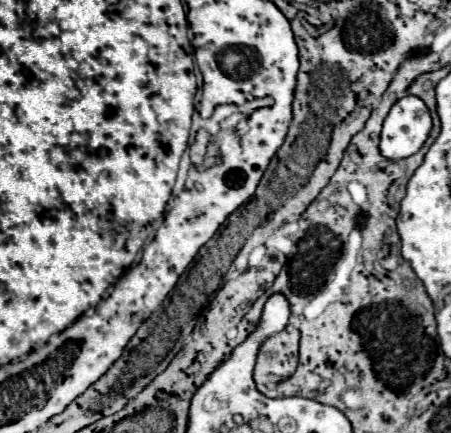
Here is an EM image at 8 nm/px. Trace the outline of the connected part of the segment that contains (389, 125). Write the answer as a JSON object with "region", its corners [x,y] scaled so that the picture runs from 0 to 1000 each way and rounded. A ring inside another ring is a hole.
{"region":[[[927,222],[887,226],[860,259],[847,309],[843,356],[860,370],[891,370],[922,356],[958,300],[958,273]]]}

